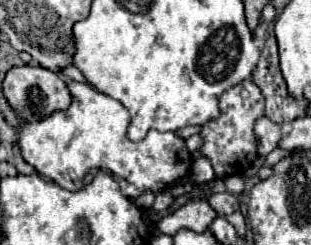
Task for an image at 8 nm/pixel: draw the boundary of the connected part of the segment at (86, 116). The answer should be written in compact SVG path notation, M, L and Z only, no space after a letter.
M71 81L68 89L73 97L66 111L52 113L48 119L36 123L22 123L18 145L22 157L38 175L52 179L68 191L80 191L90 171L108 171L116 177L128 199L136 199L146 191L158 193L170 189L190 175L192 155L186 149L186 139L178 133L160 133L152 129L144 141L134 143L126 137L130 115L120 101L96 91L88 83Z

